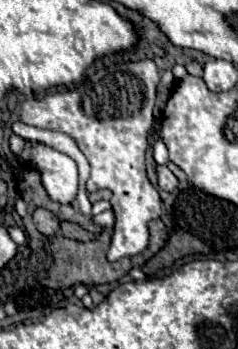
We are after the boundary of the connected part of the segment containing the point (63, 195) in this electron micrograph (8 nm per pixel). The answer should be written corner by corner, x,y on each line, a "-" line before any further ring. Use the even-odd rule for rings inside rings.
27,143
23,149
23,157
35,165
41,173
41,183
51,201
57,203
75,203
79,189
77,163
43,143

